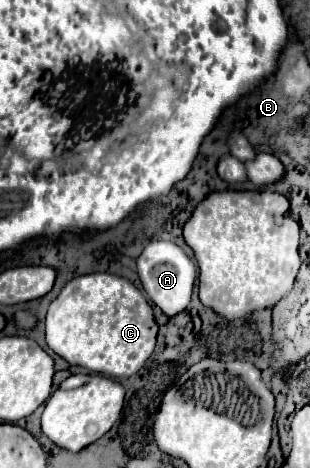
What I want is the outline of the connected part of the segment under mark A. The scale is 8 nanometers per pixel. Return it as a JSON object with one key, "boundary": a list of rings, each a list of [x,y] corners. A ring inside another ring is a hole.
{"boundary":[[[153,240],[145,246],[141,256],[137,258],[137,272],[147,296],[167,314],[175,316],[183,312],[191,302],[193,282],[195,282],[195,264],[191,258],[173,242]]]}

